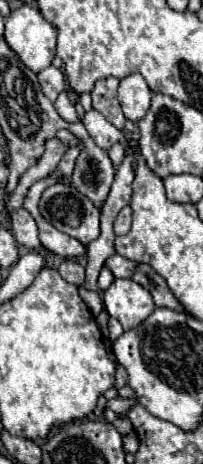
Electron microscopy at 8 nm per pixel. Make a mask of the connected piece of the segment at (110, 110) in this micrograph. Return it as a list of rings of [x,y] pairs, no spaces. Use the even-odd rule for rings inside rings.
[[[106,77],[96,81],[94,89],[92,89],[92,105],[98,113],[102,113],[114,127],[118,127],[120,131],[126,127],[126,117],[120,109],[120,103],[116,99],[116,91],[118,91],[118,79],[116,77]]]

